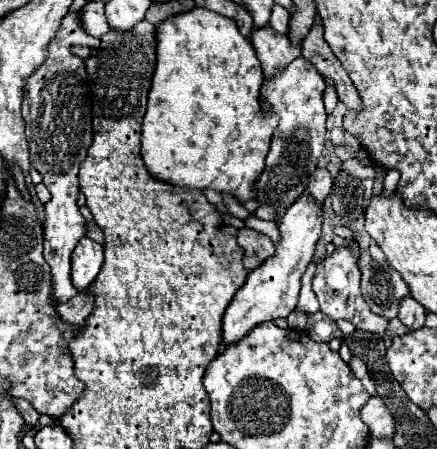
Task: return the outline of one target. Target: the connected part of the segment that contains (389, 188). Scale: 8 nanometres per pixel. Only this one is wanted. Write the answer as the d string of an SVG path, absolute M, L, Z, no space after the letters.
M390 170L390 172L384 176L384 180L382 180L382 194L384 194L384 196L394 194L398 180L400 180L400 174L398 174L396 170Z

